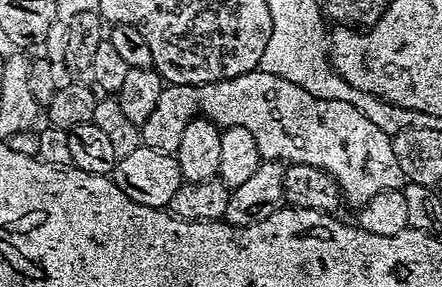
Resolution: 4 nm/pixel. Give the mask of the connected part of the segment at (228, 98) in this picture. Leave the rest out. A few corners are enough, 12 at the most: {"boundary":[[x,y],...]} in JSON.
{"boundary":[[253,71],[165,84],[140,143],[175,155],[198,116],[263,160],[321,169],[359,207],[402,185],[359,105]]}

